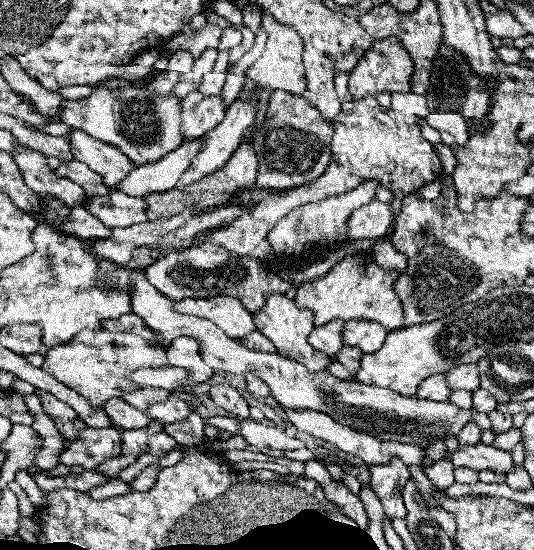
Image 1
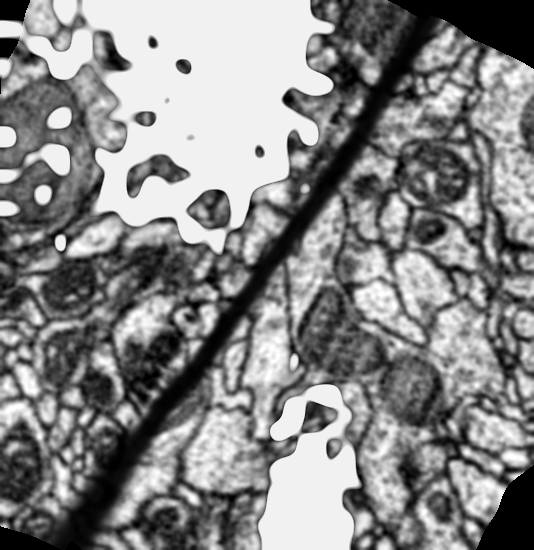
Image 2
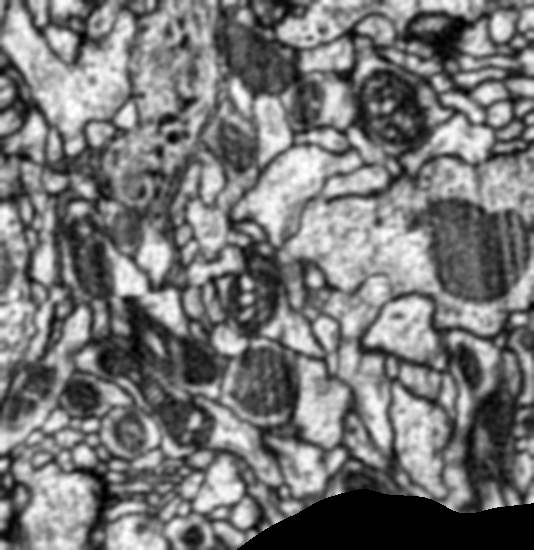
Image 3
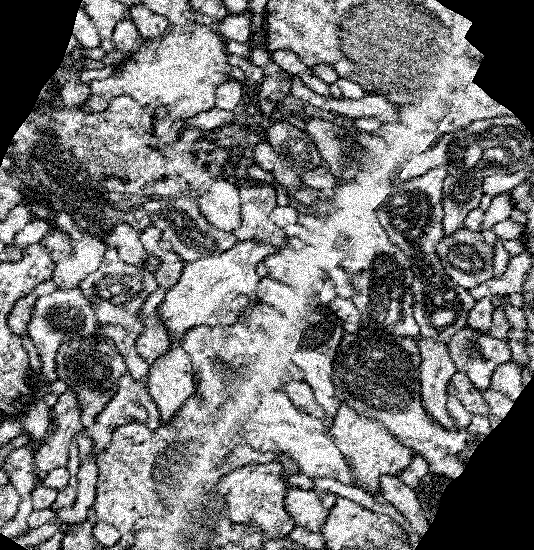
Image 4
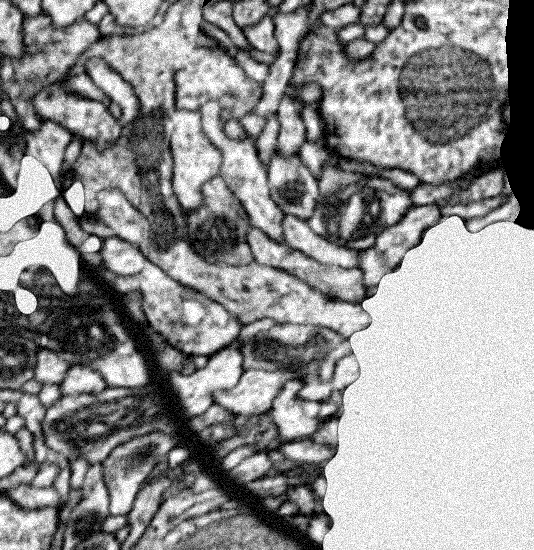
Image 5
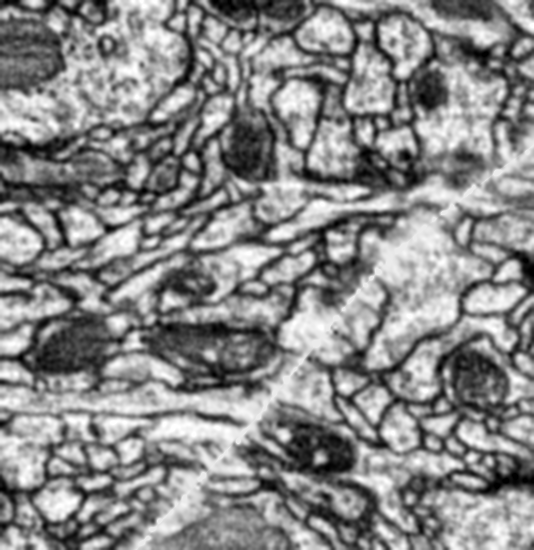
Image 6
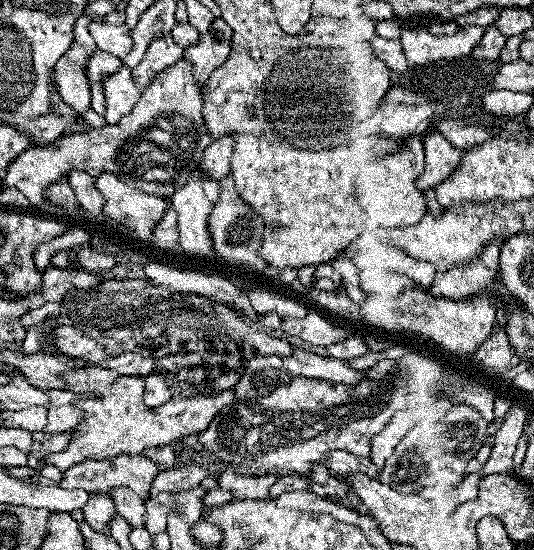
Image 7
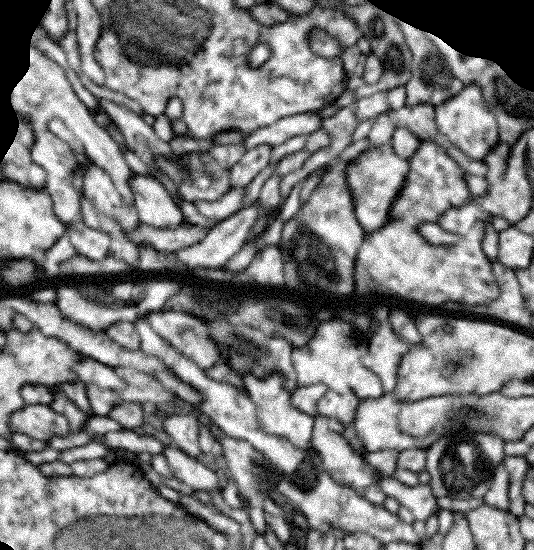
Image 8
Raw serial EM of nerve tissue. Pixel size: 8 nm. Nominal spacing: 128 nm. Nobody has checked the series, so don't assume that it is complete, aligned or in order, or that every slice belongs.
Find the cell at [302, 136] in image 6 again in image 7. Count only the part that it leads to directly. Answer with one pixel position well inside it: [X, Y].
[238, 233]

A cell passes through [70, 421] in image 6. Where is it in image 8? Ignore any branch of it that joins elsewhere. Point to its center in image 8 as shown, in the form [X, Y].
[91, 371]

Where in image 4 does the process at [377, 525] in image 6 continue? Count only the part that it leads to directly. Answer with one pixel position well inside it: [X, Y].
[412, 214]

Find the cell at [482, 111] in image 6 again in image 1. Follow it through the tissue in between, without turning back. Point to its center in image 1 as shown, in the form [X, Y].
[458, 102]

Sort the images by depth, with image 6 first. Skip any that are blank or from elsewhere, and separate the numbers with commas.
6, 8, 1, 5, 2, 4, 3, 7

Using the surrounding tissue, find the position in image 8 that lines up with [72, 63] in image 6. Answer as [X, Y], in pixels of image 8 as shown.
[214, 54]

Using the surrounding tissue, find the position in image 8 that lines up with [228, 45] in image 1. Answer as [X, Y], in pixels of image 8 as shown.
[315, 143]

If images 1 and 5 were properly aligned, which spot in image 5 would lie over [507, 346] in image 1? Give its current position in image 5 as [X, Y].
[16, 338]

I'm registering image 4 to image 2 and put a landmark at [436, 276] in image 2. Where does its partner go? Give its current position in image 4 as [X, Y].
[116, 397]

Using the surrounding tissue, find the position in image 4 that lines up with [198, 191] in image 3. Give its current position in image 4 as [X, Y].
[237, 218]

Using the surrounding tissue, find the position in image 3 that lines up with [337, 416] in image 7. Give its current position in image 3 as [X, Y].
[140, 316]

